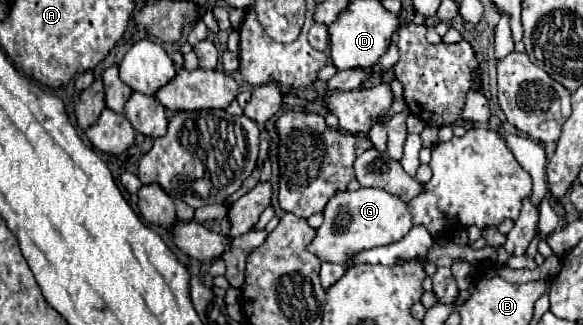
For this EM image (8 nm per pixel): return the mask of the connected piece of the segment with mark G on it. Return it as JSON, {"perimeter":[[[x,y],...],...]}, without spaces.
{"perimeter":[[[359,188],[357,192],[337,192],[329,200],[323,214],[325,222],[317,230],[315,240],[309,244],[309,250],[323,262],[345,262],[351,254],[359,250],[399,242],[413,228],[407,204],[399,200],[399,196],[393,196],[381,188]]]}

